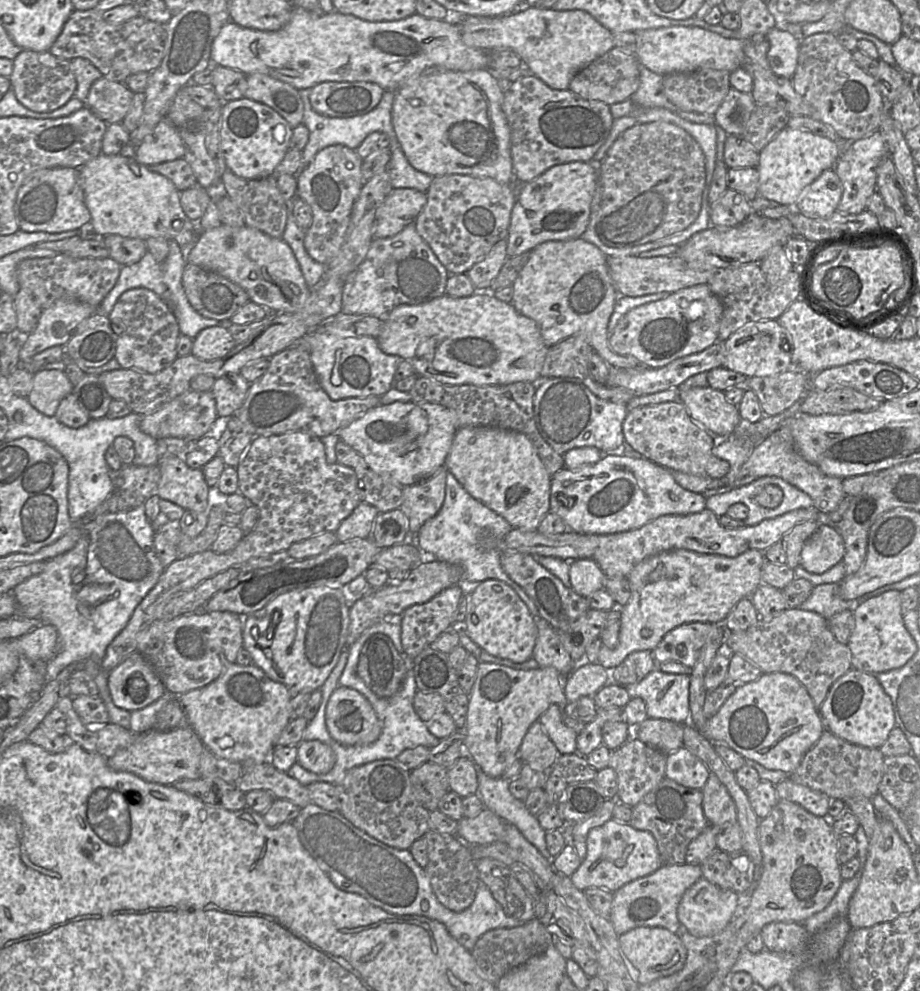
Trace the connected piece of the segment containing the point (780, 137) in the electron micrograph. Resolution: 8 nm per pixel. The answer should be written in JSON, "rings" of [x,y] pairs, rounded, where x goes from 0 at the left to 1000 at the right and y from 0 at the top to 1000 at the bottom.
{"rings":[[[852,128],[826,153],[824,196],[851,208],[864,208],[875,191],[913,158],[909,143],[880,132]]]}

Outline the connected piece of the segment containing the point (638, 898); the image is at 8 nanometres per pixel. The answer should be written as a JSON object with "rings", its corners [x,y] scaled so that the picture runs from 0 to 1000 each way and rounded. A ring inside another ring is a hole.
{"rings":[[[761,872],[720,873],[704,884],[693,886],[678,893],[666,902],[662,927],[672,943],[688,936],[722,935],[735,941],[740,934],[736,916],[743,900],[764,885]]]}

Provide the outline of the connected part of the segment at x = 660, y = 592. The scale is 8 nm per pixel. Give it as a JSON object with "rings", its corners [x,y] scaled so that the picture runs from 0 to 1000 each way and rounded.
{"rings":[[[735,554],[700,564],[688,573],[682,582],[686,601],[679,612],[673,613],[675,617],[673,649],[667,655],[653,652],[649,670],[661,676],[666,676],[690,657],[710,657],[724,639],[742,630],[753,628],[787,629],[797,613],[805,604],[815,603],[828,588],[827,574],[832,566],[830,557],[824,555],[813,555],[801,562],[793,563]]]}

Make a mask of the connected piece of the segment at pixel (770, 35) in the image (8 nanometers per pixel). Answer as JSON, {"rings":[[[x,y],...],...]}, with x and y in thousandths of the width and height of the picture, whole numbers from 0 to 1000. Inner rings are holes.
{"rings":[[[843,27],[836,30],[833,37],[837,45],[834,52],[834,60],[839,72],[847,78],[860,80],[866,69],[871,41],[863,37],[859,32]]]}

